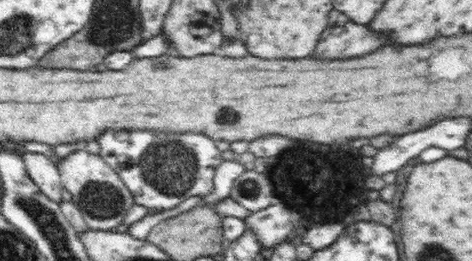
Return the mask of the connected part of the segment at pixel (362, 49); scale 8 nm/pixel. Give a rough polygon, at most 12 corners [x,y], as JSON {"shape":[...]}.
{"shape":[[346,23],[320,37],[314,57],[362,57],[384,35]]}

